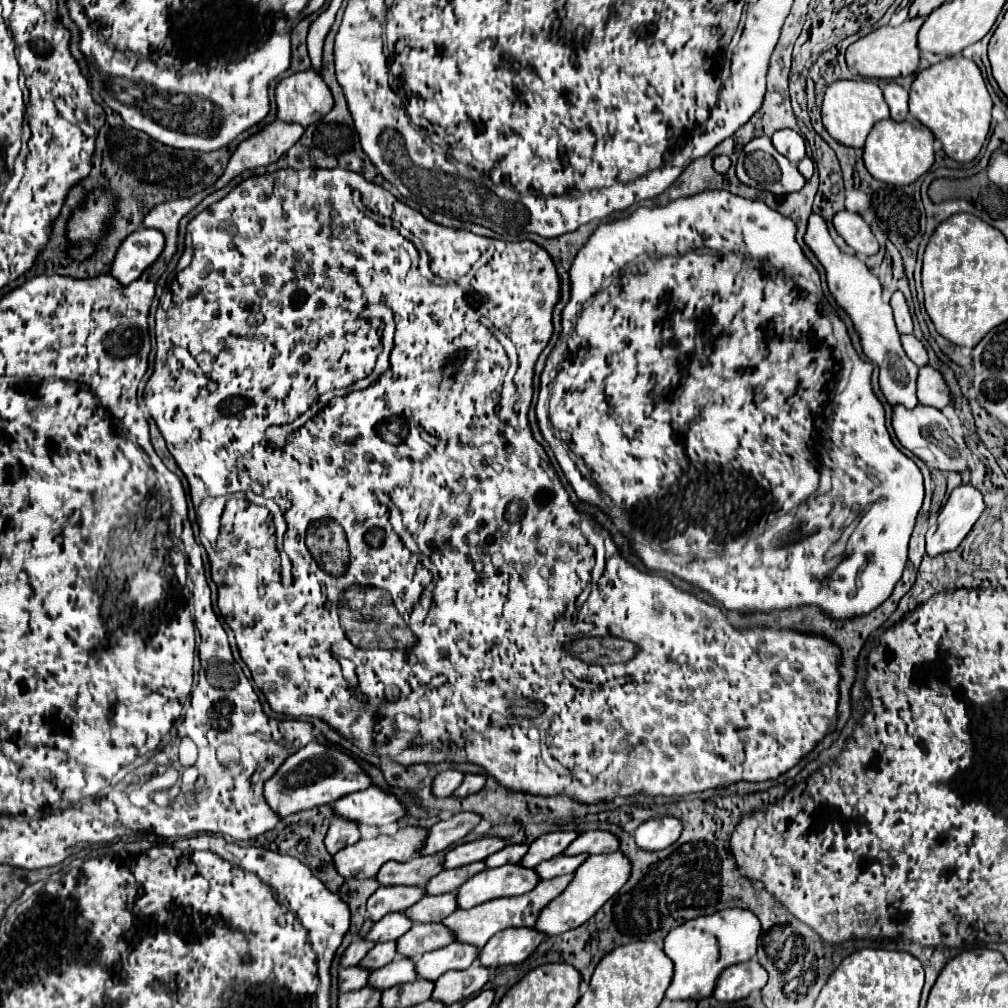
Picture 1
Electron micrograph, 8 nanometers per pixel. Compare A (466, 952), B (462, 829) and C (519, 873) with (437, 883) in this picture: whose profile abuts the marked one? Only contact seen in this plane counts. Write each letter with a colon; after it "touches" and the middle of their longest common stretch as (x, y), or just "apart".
A: apart
B: apart
C: touches (470, 878)

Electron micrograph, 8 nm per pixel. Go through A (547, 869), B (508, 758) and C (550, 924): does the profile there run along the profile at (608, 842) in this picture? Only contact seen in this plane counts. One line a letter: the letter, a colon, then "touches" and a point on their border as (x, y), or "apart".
A: touches (575, 854)
B: apart
C: touches (603, 853)

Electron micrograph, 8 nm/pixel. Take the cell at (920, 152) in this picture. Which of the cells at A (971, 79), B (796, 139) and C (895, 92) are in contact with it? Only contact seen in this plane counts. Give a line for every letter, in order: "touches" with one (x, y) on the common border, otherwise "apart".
A: touches (924, 125)
B: apart
C: touches (898, 121)

